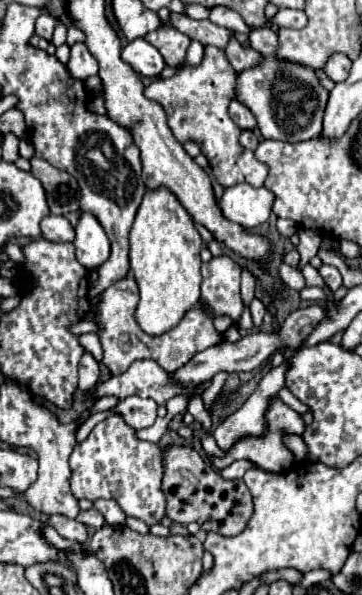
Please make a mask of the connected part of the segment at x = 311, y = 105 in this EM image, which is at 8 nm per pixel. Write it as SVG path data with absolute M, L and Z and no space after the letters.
M265 58L265 62L253 70L245 70L237 76L237 98L253 110L257 126L263 138L283 142L303 142L321 134L321 120L329 92L319 84L313 70L307 66L293 66L293 62L281 62Z

